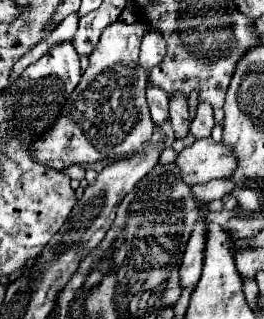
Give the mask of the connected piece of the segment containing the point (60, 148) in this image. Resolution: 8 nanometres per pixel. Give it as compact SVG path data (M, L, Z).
M116 21L106 31L100 35L100 45L94 47L90 55L90 65L84 71L78 87L72 91L72 95L66 99L62 111L58 113L58 119L44 131L36 143L32 145L32 155L34 161L44 165L44 167L54 167L54 169L64 169L70 165L80 165L80 163L94 163L100 159L114 159L122 157L128 153L136 153L152 137L154 123L146 105L146 69L138 63L138 53L140 53L140 41L146 33L146 27L142 23L122 23Z

